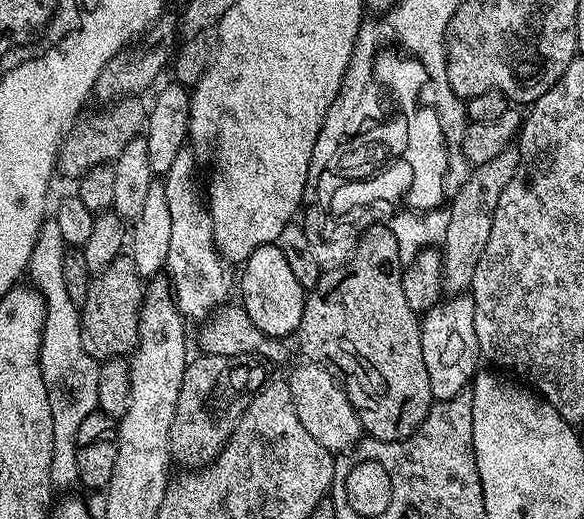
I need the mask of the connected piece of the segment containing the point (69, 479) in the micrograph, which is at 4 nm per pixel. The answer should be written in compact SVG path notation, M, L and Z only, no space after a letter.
M47 217L41 223L40 233L37 235L35 249L32 250L31 261L27 268L28 278L31 277L32 286L45 299L45 315L43 337L40 343L40 373L47 388L52 417L52 463L51 479L54 488L69 487L78 482L77 439L80 425L98 406L98 360L91 357L83 348L80 308L71 301L66 288L63 272L63 261L67 244L63 241L59 221L55 217Z

